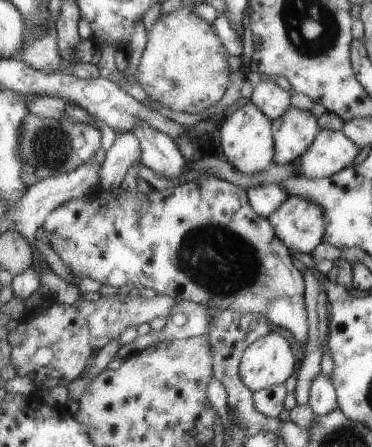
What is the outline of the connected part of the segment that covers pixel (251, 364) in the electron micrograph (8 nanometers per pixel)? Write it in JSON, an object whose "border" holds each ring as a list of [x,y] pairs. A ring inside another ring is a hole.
{"border":[[[274,331],[254,341],[240,365],[240,376],[247,388],[254,393],[286,383],[295,369],[292,349],[292,343]]]}

